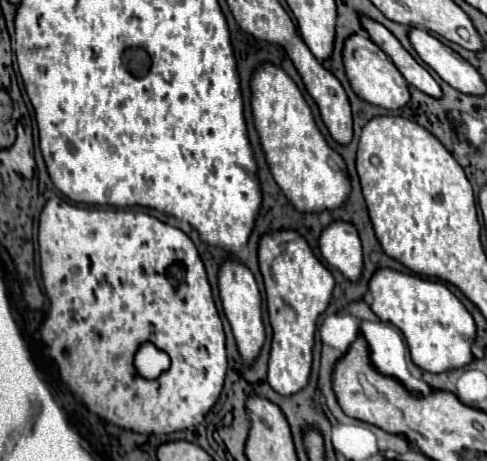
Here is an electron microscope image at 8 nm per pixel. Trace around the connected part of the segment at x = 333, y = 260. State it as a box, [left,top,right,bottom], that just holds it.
[320,222,362,280]

